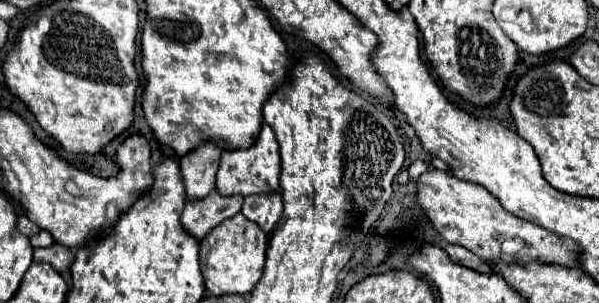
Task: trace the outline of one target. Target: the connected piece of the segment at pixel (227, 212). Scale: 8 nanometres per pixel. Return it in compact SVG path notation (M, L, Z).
M213 191L207 199L201 199L199 203L185 203L181 223L191 237L203 239L221 221L239 213L241 203L243 199L219 199L219 195L215 195Z

